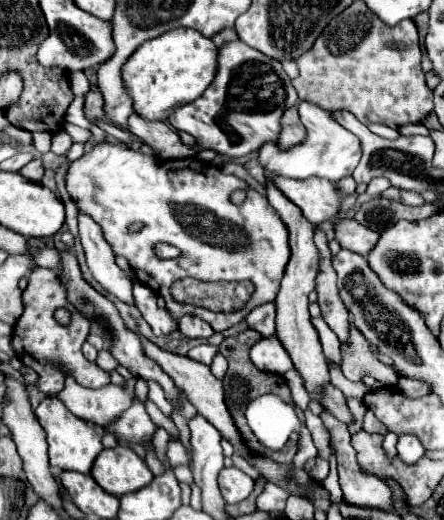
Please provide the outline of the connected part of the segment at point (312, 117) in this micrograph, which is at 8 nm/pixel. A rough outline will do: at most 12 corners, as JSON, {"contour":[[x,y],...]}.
{"contour":[[300,103],[302,145],[266,141],[258,163],[332,183],[356,169],[358,137],[320,105]]}

